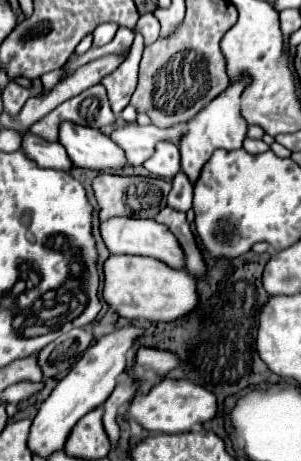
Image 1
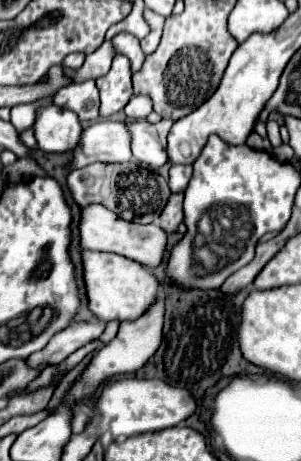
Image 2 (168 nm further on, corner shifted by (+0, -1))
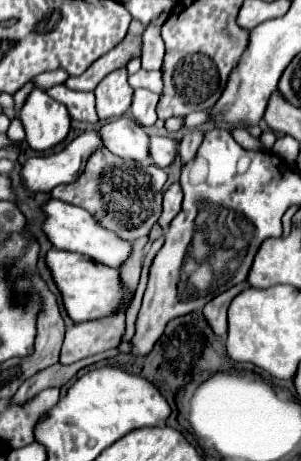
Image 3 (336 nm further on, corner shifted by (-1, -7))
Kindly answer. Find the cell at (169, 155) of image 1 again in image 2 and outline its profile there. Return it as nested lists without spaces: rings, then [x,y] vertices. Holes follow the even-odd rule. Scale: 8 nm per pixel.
[[[162,119],[156,125],[148,121],[126,123],[130,131],[130,151],[134,161],[150,169],[162,167],[168,161],[168,155],[164,153],[164,141],[168,137],[172,123],[174,123],[172,119]]]

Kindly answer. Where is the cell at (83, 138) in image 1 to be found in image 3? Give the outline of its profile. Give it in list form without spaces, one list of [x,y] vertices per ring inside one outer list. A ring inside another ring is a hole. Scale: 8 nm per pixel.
[[[35,89],[27,97],[19,119],[27,133],[27,143],[35,151],[49,151],[59,145],[71,129],[71,115],[65,105],[51,99],[45,91]]]

